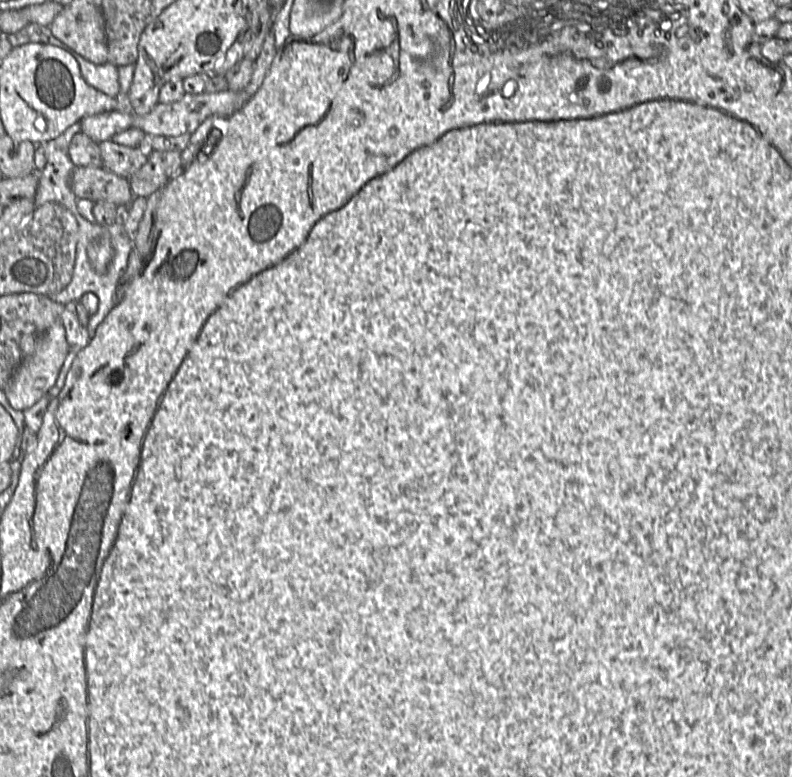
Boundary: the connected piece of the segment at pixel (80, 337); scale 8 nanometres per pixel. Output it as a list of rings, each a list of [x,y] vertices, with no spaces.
[[[77,302],[65,304],[65,309],[61,315],[61,323],[65,327],[66,339],[69,345],[69,352],[60,370],[55,384],[47,394],[54,399],[65,384],[67,374],[77,354],[84,349],[91,341],[88,330],[78,319]]]

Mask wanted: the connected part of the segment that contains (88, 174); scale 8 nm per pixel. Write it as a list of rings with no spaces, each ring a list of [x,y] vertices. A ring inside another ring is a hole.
[[[76,167],[70,184],[77,199],[89,199],[93,203],[107,201],[127,208],[135,197],[129,179],[103,167]]]

